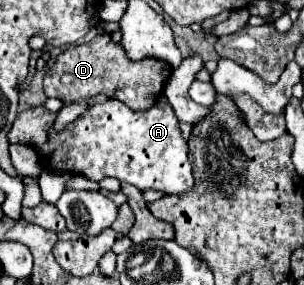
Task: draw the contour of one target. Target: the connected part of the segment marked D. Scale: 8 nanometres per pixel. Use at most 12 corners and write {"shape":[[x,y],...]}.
{"shape":[[109,35],[65,49],[45,73],[63,105],[103,93],[151,109],[173,69],[131,61]]}

